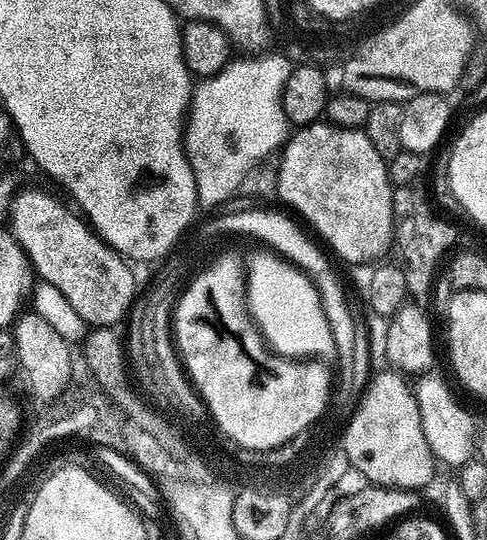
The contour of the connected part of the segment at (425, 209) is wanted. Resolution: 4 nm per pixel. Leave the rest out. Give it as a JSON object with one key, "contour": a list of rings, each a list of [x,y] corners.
{"contour":[[[396,186],[392,190],[395,231],[389,251],[393,255],[392,262],[405,275],[405,281],[415,273],[425,273],[427,282],[433,285],[437,273],[435,265],[459,237],[459,231],[451,227],[446,218],[436,217],[428,201],[417,190],[414,186]]]}

